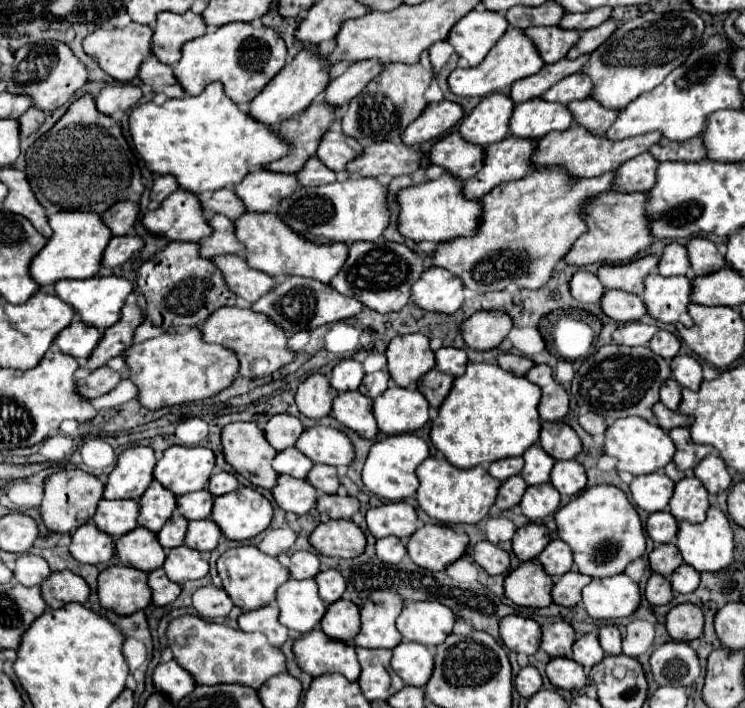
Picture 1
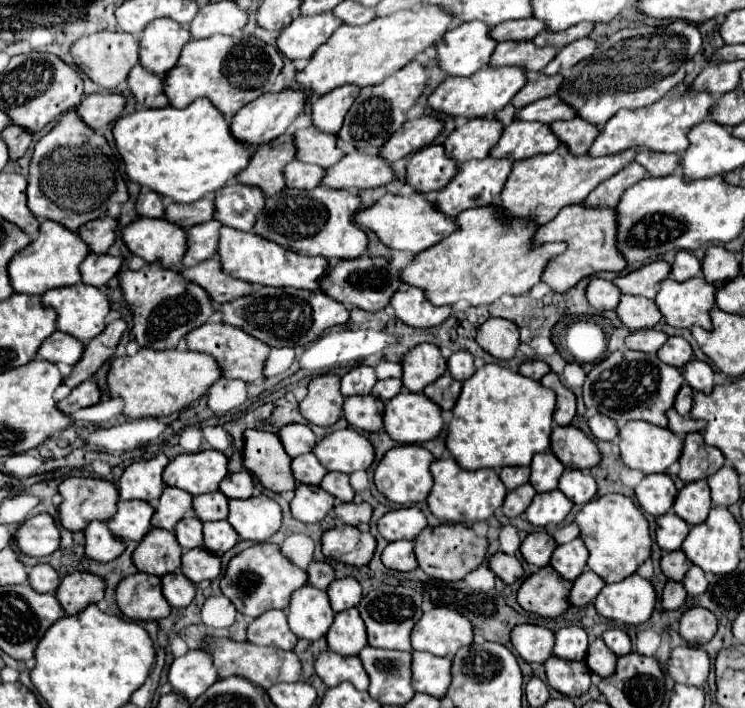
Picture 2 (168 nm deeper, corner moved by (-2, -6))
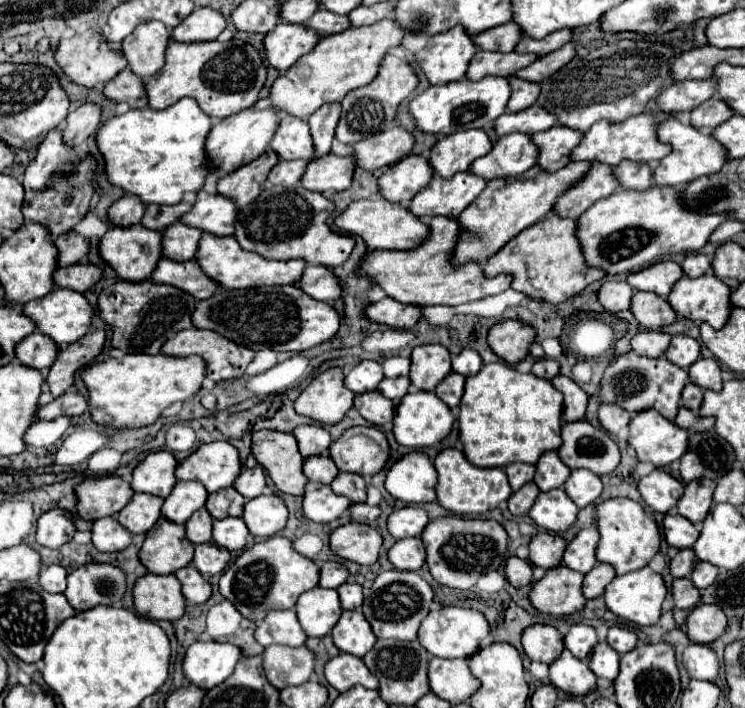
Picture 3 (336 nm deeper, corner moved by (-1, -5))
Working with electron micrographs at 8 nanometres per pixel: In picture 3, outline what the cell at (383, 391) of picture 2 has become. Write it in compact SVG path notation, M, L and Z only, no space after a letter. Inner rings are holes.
M396 377L396 379L382 379L378 385L378 391L388 399L398 401L400 397L404 397L408 393L408 387L410 387L408 377Z

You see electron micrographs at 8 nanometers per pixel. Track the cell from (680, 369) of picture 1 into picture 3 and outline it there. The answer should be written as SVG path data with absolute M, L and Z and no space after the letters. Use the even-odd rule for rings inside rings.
M698 359L688 367L688 375L690 375L690 381L702 389L712 389L712 391L722 389L720 367L714 359Z

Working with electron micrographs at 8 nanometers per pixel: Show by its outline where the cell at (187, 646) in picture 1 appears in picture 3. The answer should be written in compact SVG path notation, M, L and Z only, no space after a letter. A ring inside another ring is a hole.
M270 645L262 653L264 675L270 685L284 689L290 685L302 685L314 671L314 653L302 647Z

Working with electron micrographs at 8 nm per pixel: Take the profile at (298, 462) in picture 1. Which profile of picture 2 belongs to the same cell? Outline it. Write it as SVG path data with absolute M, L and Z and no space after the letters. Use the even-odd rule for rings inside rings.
M303 454L303 456L297 456L291 464L293 468L293 476L297 482L301 484L319 484L323 480L323 476L327 474L327 468L321 466L321 462L317 460L315 454Z

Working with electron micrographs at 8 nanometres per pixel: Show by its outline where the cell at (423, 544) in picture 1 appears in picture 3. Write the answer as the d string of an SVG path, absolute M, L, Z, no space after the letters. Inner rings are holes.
M458 515L438 517L430 521L422 531L422 541L426 547L426 563L432 577L438 583L456 589L470 589L480 575L500 569L500 565L506 561L508 535L496 521L468 519Z

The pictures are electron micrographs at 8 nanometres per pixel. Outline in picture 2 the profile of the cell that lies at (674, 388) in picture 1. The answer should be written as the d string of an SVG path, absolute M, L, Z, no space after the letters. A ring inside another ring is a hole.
M683 384L675 398L675 410L681 412L681 416L689 416L691 406L693 406L693 388L689 388L689 384Z

